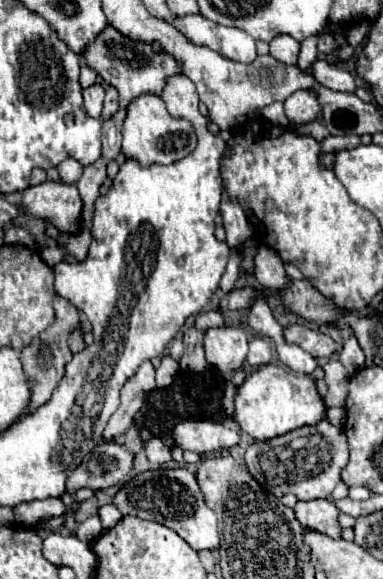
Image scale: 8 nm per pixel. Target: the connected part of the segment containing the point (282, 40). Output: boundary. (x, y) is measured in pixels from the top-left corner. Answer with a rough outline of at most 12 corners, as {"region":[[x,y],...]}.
{"region":[[277,35],[269,41],[269,53],[295,65],[299,41],[291,35]]}

